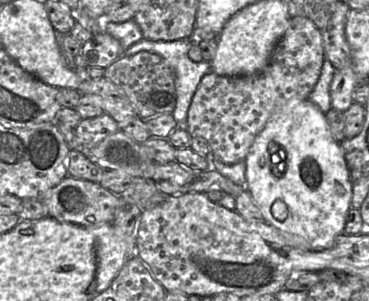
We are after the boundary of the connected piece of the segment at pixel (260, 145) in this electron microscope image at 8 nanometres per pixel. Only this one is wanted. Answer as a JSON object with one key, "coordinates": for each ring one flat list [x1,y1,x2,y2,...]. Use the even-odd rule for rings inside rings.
{"coordinates":[[309,98,304,100,290,100,280,110,276,111,269,118,264,128,254,139,254,142,250,147,244,162,246,165,245,189,249,191,254,202,260,208,265,222,280,230,286,236,290,244,297,248,319,251,331,248,334,245,337,236,342,234,344,231,347,214,349,209,351,208,352,183,350,179,350,172,344,157,344,153,340,147,340,144,336,142,332,136,325,114,317,106,315,106,309,100],[270,143,276,143,280,147,279,149,284,150,284,162,277,162,275,154,270,154]]}

